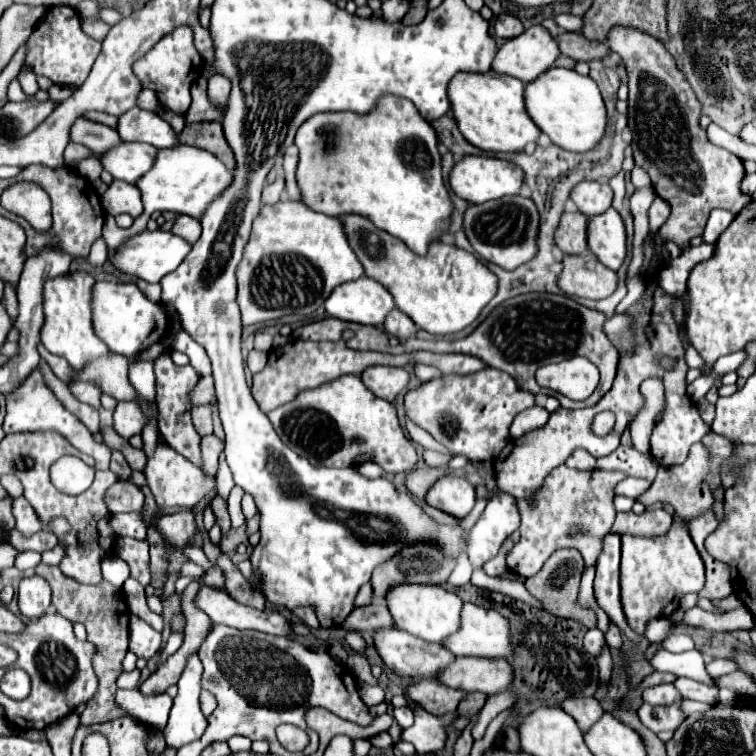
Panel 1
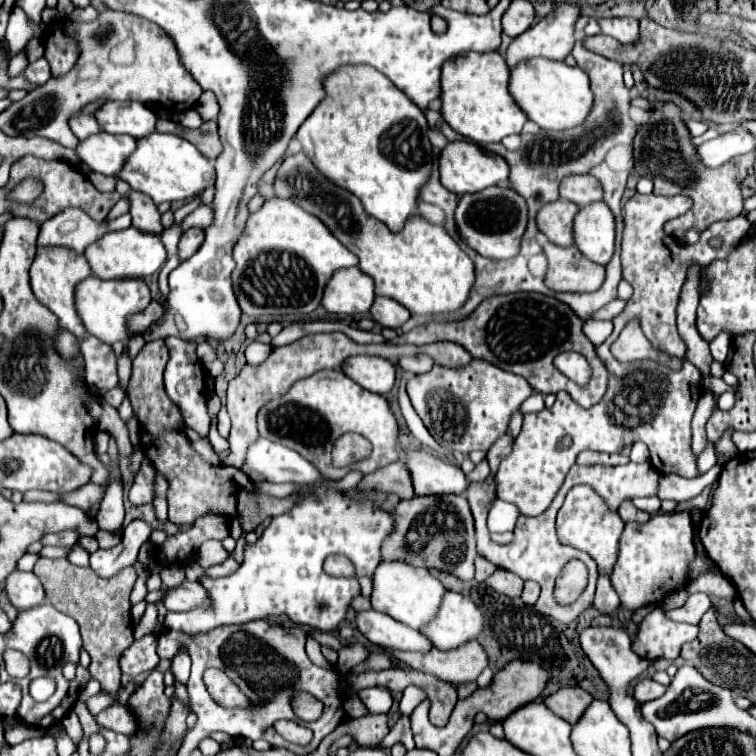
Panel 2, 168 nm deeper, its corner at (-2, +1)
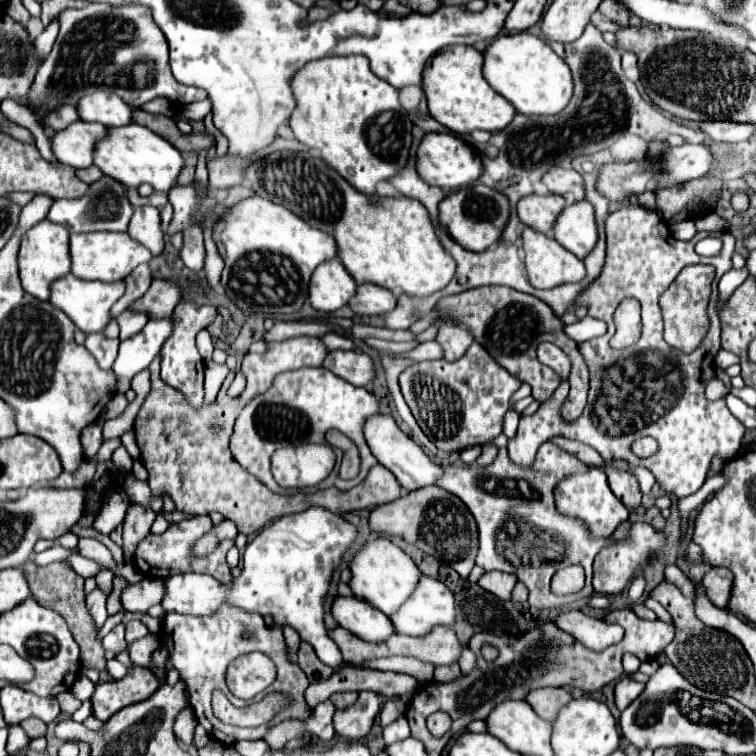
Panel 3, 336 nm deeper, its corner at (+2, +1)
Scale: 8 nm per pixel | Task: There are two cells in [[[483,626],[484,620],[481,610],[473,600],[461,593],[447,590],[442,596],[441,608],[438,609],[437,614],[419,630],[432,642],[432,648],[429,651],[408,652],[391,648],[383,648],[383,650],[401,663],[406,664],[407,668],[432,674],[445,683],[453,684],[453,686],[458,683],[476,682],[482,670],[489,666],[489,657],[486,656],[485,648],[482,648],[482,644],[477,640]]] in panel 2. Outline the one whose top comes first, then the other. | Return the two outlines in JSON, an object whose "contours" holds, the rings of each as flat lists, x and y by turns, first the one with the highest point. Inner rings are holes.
{"contours":[[[453,590,445,591,441,608,433,619,419,630,438,650,453,650,462,643,477,640,484,620,473,600]],[[478,640,462,643,453,650,441,651,432,646,429,651,399,651,383,648,385,653,394,656,407,668,432,674,445,683,455,686,458,683,476,682,482,670,489,666,489,657]]]}

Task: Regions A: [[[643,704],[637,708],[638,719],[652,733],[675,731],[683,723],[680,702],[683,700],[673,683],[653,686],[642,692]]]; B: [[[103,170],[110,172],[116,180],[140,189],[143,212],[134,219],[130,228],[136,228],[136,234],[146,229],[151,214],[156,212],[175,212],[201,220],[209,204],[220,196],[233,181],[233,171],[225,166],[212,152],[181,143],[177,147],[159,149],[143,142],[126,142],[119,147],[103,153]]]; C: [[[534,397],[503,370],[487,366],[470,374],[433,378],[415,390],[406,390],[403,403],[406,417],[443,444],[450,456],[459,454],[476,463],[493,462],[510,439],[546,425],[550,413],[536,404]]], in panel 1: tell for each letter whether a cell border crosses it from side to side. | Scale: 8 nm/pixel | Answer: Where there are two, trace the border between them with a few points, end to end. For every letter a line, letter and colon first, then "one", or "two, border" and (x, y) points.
A: two, border (679, 702), (668, 705), (643, 703)
B: two, border (159, 149), (149, 170), (135, 184)
C: two, border (535, 404), (521, 411), (511, 422), (508, 429), (508, 436), (510, 438)

